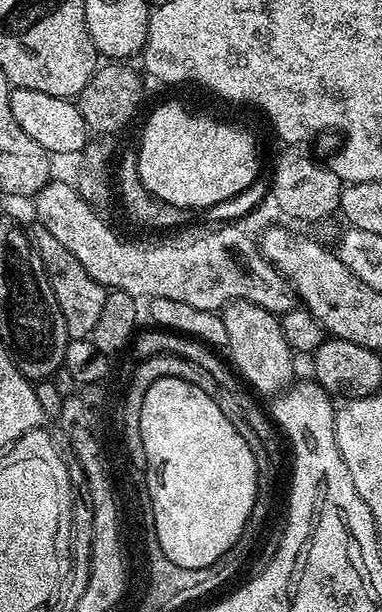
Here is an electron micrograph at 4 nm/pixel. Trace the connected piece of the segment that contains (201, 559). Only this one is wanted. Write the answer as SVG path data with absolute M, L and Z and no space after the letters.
M161 377L161 381L153 381L153 385L149 385L149 389L145 393L145 401L141 401L139 424L141 425L141 441L147 458L145 495L150 500L149 513L155 518L153 526L159 547L165 553L165 557L169 557L169 561L173 561L173 565L181 565L181 569L205 569L209 565L213 565L213 561L221 558L241 537L242 531L248 527L255 498L259 496L259 466L255 460L253 449L249 449L245 437L241 437L239 428L232 425L230 414L219 408L219 403L215 398L216 396L212 392L197 389L197 385L193 385L189 381L181 381L177 377Z

